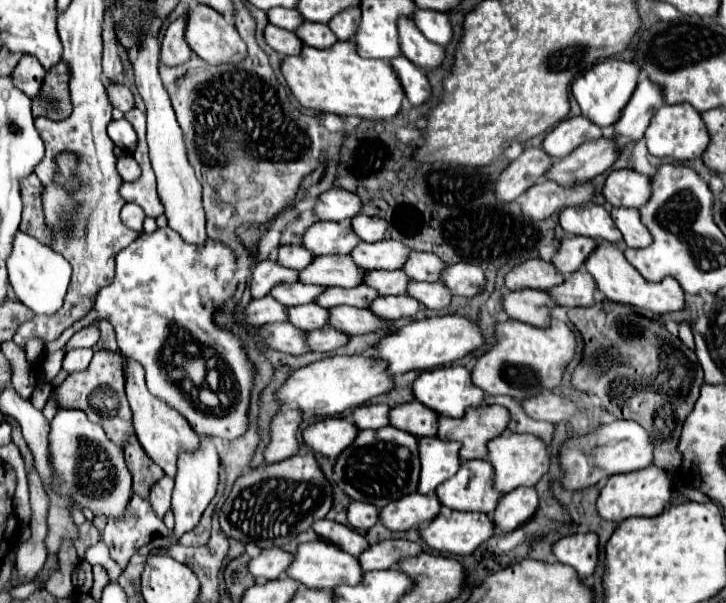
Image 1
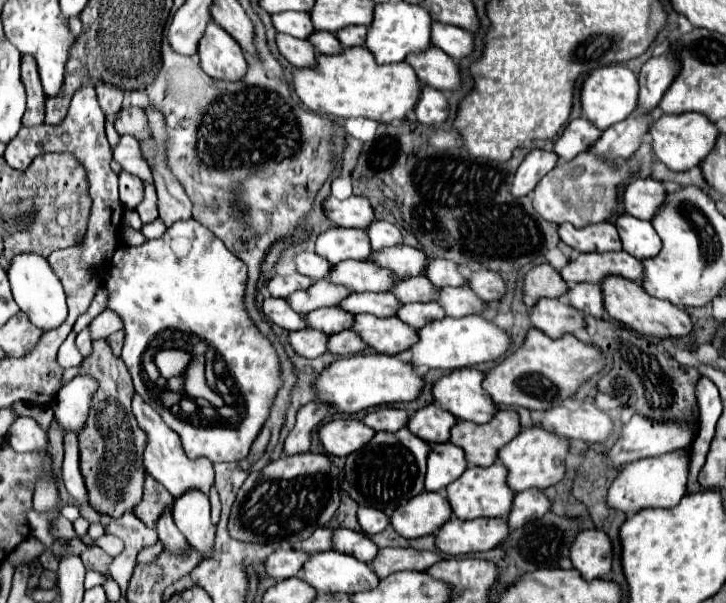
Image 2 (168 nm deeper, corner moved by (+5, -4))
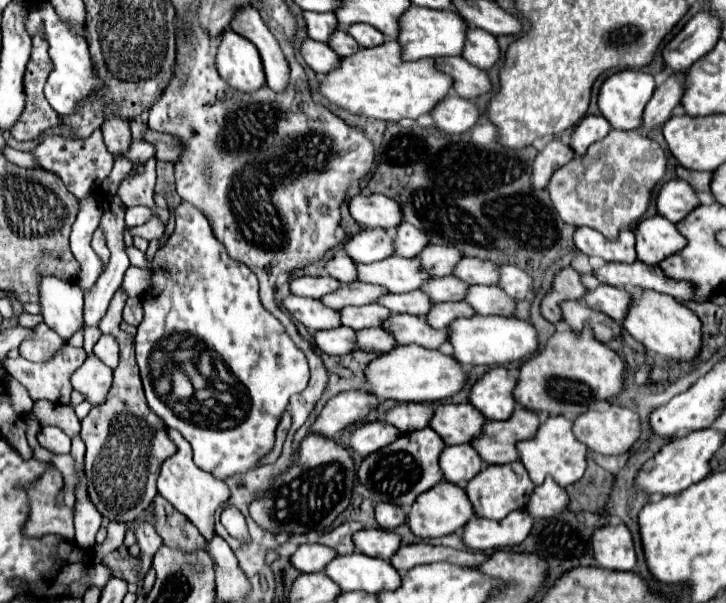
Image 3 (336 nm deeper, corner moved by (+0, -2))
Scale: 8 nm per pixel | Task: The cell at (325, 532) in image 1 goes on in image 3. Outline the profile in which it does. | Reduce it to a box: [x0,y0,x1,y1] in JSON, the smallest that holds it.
[354,528,400,560]

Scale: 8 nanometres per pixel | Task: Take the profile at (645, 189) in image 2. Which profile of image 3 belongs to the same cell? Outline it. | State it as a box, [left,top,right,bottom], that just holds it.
[656,180,700,224]

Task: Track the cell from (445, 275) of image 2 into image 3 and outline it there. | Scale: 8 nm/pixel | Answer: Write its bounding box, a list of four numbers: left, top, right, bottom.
[454,258,500,284]

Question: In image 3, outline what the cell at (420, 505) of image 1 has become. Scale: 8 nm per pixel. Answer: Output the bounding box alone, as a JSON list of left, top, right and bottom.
[408,480,474,538]

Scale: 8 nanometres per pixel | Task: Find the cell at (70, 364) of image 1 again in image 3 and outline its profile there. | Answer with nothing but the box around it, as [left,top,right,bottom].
[94,334,120,368]

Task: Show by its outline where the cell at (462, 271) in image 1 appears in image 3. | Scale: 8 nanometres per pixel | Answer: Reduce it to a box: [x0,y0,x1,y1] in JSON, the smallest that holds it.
[498,264,534,300]

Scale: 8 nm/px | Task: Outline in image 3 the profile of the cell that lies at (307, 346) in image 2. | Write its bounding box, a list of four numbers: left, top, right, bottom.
[314,328,356,354]

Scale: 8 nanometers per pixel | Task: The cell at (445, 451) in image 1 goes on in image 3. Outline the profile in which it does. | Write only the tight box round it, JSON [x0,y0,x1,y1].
[440,444,484,488]

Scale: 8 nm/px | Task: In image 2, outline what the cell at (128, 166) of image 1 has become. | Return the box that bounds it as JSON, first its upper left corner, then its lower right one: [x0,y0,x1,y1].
[119,170,143,210]

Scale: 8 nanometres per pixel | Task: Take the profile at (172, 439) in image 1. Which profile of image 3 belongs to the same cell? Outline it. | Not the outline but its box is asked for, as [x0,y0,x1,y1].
[158,430,230,540]

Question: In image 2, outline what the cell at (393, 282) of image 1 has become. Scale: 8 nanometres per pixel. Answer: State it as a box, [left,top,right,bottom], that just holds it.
[391,276,435,302]

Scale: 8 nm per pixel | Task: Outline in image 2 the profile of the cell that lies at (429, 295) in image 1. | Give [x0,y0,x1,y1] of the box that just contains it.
[435,286,485,318]

